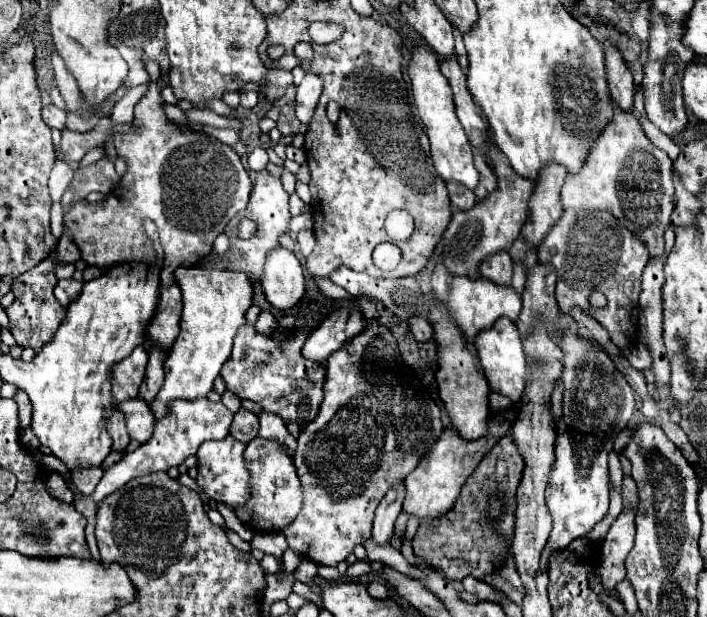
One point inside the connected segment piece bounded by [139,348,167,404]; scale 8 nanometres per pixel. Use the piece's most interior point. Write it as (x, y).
(154, 374)

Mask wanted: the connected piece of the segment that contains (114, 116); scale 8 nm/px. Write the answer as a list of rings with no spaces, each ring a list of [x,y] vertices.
[[[137,86],[137,88],[131,88],[125,92],[125,96],[115,104],[113,112],[111,112],[111,120],[115,124],[127,124],[133,120],[133,108],[137,104],[137,100],[141,98],[141,92],[145,92],[147,86]]]

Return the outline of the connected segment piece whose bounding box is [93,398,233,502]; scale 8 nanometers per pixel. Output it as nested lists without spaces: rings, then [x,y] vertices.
[[[207,398],[205,400],[175,400],[175,404],[171,404],[171,412],[167,412],[167,416],[163,416],[163,420],[159,420],[155,424],[153,438],[149,442],[141,444],[135,452],[125,454],[121,462],[111,466],[103,474],[101,482],[97,484],[97,488],[93,492],[93,500],[101,502],[105,496],[109,496],[111,492],[125,486],[125,482],[129,482],[131,478],[169,470],[171,466],[183,464],[183,460],[187,456],[197,454],[197,450],[203,442],[223,440],[229,434],[231,420],[233,420],[233,412],[227,410],[221,402],[211,402]]]

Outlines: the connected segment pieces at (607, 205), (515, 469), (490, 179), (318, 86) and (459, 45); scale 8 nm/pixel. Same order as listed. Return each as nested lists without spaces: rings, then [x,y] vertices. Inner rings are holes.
[[[615,102],[613,108],[615,108],[613,122],[607,128],[603,128],[599,140],[595,140],[595,144],[591,146],[587,164],[583,164],[579,172],[567,174],[567,180],[561,188],[561,200],[565,208],[573,210],[611,212],[615,218],[623,220],[627,230],[631,230],[645,242],[651,258],[655,258],[665,252],[663,232],[673,212],[671,206],[671,196],[675,192],[671,182],[673,162],[663,150],[651,144],[641,124],[637,122],[633,110],[623,112],[617,108]]]
[[[507,434],[501,442],[493,446],[491,452],[487,452],[487,456],[483,456],[475,472],[463,484],[461,494],[455,500],[453,508],[443,516],[439,516],[441,520],[419,524],[419,530],[413,536],[413,552],[417,564],[427,562],[451,580],[457,578],[461,580],[465,576],[483,578],[485,574],[491,574],[495,570],[493,560],[499,558],[513,540],[515,490],[519,486],[521,476],[523,476],[523,456],[519,456],[519,450],[515,448],[515,438]],[[497,492],[507,502],[507,512],[505,516],[499,518],[499,524],[493,524],[487,516],[487,504],[489,496]]]
[[[473,150],[473,156],[475,156],[475,168],[479,172],[479,186],[475,188],[475,194],[479,200],[483,200],[487,194],[491,194],[497,188],[497,178],[495,178],[491,166],[487,164],[485,156],[479,156],[479,152],[475,152],[475,150]]]
[[[305,74],[303,82],[297,86],[295,94],[295,110],[297,118],[307,126],[311,122],[311,116],[315,112],[317,100],[323,90],[323,80],[317,74]]]
[[[453,26],[453,38],[455,38],[455,54],[457,54],[457,60],[459,60],[459,66],[463,72],[467,72],[467,52],[465,52],[465,46],[463,46],[463,40],[461,40],[461,32],[459,28]]]

